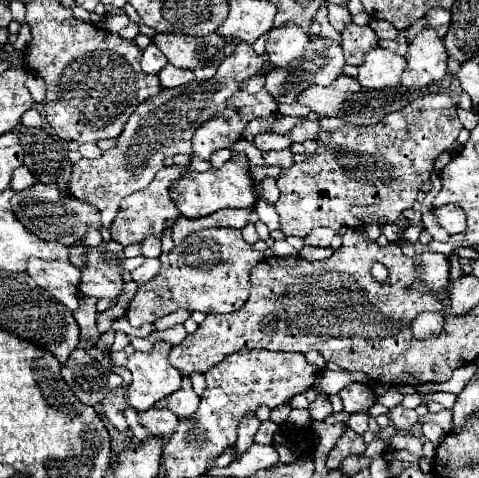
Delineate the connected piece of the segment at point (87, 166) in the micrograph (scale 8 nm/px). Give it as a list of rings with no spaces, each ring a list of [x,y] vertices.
[[[244,41],[236,43],[232,55],[228,55],[218,67],[214,79],[210,81],[192,81],[190,85],[180,85],[178,89],[162,89],[158,95],[150,97],[130,115],[124,131],[118,137],[118,145],[104,151],[98,159],[80,159],[72,169],[70,189],[74,197],[94,205],[102,213],[102,225],[110,225],[120,207],[120,199],[146,189],[156,173],[162,169],[166,157],[174,157],[178,153],[192,153],[192,135],[194,131],[220,113],[224,103],[240,91],[242,81],[258,75],[262,69],[270,69],[270,59],[266,55],[258,55],[252,45]]]

